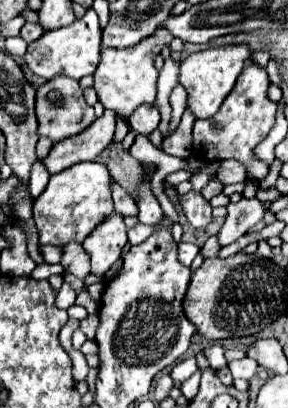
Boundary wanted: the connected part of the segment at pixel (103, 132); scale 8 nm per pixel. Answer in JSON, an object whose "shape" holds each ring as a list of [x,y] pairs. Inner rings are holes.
{"shape":[[[105,110],[89,128],[79,132],[79,136],[69,136],[53,144],[49,154],[41,158],[41,164],[49,174],[57,174],[73,164],[95,160],[99,152],[113,140],[115,134],[115,112]]]}

